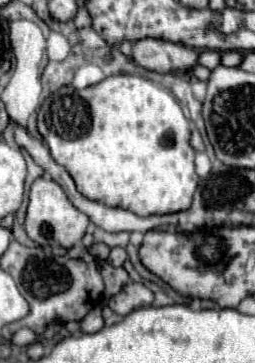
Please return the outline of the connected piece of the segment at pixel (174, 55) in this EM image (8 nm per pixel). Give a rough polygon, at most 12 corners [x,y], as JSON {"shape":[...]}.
{"shape":[[138,39],[130,61],[158,73],[190,71],[198,51]]}

